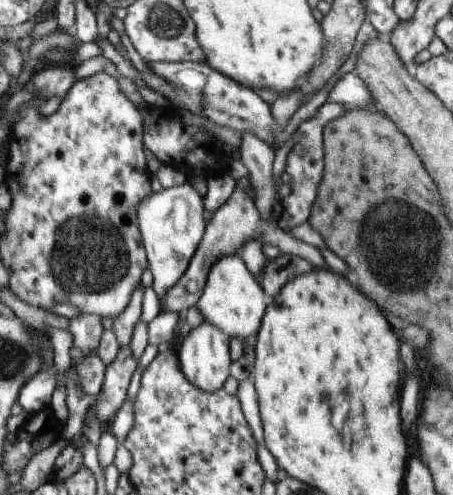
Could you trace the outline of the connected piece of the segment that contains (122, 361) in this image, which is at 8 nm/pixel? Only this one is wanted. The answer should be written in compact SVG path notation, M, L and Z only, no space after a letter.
M125 345L120 347L113 362L106 366L101 392L86 412L95 414L103 428L108 427L113 416L121 410L137 363L138 359L133 355L130 345Z

